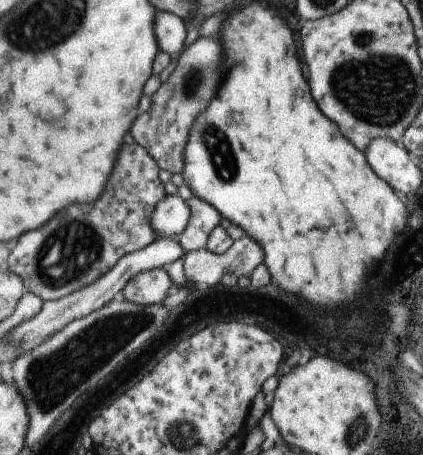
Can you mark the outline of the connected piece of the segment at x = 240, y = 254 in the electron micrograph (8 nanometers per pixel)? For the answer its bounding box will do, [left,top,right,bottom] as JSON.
[181,233,262,288]

